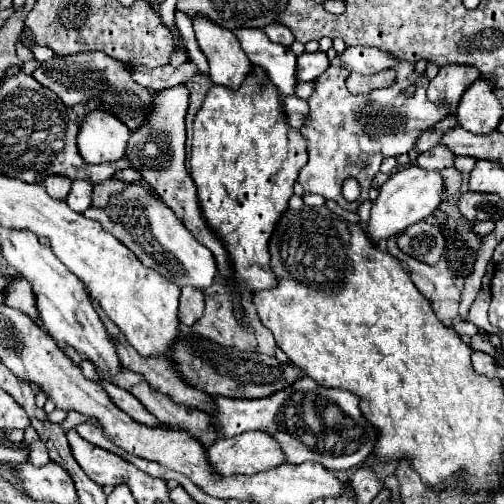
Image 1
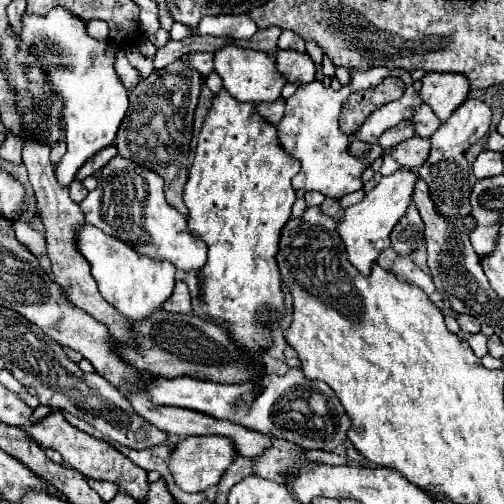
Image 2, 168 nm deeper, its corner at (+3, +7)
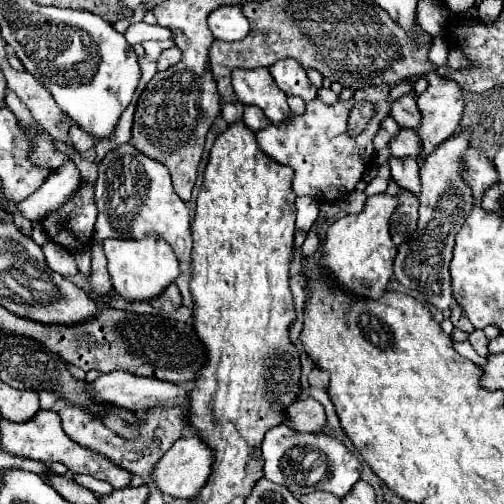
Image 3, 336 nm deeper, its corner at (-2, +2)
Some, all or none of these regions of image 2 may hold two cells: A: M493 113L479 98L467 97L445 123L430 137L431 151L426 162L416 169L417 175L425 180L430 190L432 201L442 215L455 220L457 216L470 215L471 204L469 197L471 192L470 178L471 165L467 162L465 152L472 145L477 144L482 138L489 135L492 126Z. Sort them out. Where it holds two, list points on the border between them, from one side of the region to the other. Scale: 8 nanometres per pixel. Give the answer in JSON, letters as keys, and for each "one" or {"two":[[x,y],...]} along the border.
{"A":"one"}

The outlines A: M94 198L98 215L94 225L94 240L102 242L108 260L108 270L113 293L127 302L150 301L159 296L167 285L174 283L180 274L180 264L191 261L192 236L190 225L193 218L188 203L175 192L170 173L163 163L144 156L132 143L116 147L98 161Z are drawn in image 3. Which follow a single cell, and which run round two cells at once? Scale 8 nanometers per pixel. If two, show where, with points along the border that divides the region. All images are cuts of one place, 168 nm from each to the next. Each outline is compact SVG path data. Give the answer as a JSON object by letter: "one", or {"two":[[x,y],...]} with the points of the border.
{"A":{"two":[[102,242],[107,237],[139,238],[146,233],[156,233],[171,247],[181,262]]}}

